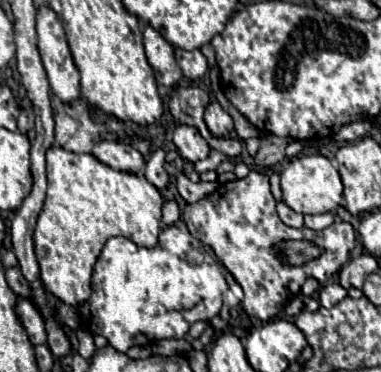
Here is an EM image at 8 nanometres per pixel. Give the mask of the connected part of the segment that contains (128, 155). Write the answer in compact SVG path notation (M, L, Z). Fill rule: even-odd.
M100 141L94 145L92 155L108 167L124 173L140 173L140 169L146 165L144 157L132 145L122 141Z

